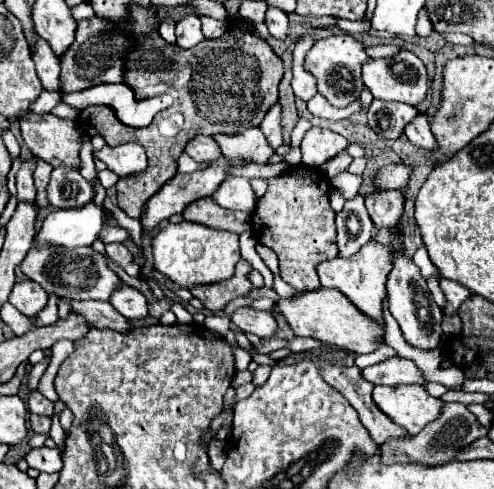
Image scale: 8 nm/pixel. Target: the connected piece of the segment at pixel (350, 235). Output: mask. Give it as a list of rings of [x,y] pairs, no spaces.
[[[356,196],[346,200],[344,208],[336,214],[338,228],[338,250],[340,256],[356,254],[372,236],[372,218],[364,206],[364,198]]]

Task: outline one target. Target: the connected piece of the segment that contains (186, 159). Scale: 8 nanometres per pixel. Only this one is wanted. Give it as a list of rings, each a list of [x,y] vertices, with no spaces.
[[[182,154],[180,158],[178,158],[178,172],[184,172],[184,174],[188,174],[188,172],[194,172],[194,170],[202,170],[202,168],[206,168],[204,164],[196,164],[190,156],[186,156],[186,154]]]

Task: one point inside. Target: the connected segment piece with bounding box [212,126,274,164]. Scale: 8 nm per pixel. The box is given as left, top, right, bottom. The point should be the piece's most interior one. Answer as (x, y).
(251, 144)

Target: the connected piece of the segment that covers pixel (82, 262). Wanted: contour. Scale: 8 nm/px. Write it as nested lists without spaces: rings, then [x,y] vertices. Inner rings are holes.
[[[34,246],[34,248],[30,248],[30,252],[28,252],[28,256],[22,260],[22,264],[20,264],[20,268],[22,268],[22,272],[24,272],[24,276],[28,276],[30,280],[34,280],[34,282],[38,282],[44,290],[46,290],[46,294],[48,296],[58,296],[58,298],[76,298],[76,300],[108,300],[110,296],[112,296],[112,292],[114,290],[118,290],[124,282],[122,282],[122,278],[106,264],[106,256],[104,254],[100,254],[100,252],[96,252],[92,246],[80,246],[80,248],[74,248],[74,250],[70,250],[70,248],[66,248],[66,246]]]

